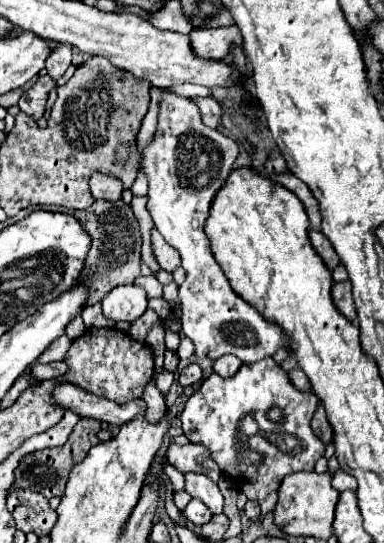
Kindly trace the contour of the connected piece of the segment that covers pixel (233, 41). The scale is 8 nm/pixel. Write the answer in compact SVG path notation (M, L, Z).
M236 25L190 31L192 49L204 59L224 59L234 47L242 47L242 35Z

